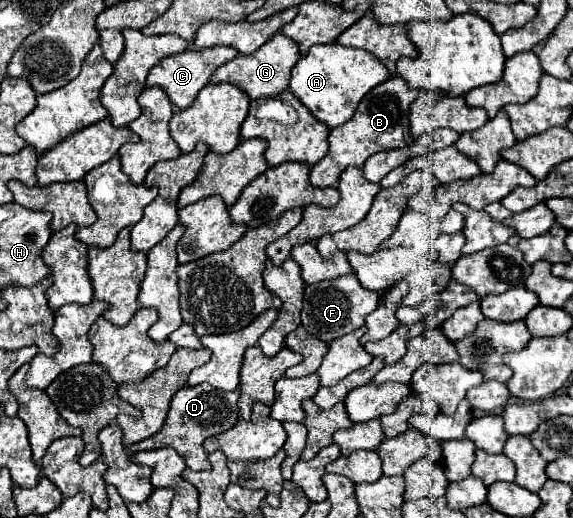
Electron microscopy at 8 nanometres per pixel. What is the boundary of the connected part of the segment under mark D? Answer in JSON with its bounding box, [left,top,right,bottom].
[129,385,239,471]

